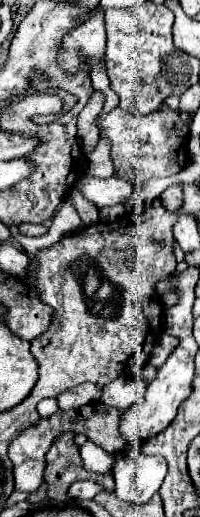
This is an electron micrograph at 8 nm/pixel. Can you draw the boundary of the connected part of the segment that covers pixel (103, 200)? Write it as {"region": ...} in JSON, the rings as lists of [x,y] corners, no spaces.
{"region":[[[81,176],[77,182],[77,190],[97,208],[103,206],[115,206],[123,204],[125,196],[131,196],[133,186],[117,176],[111,176],[107,180],[93,178],[93,176]]]}

